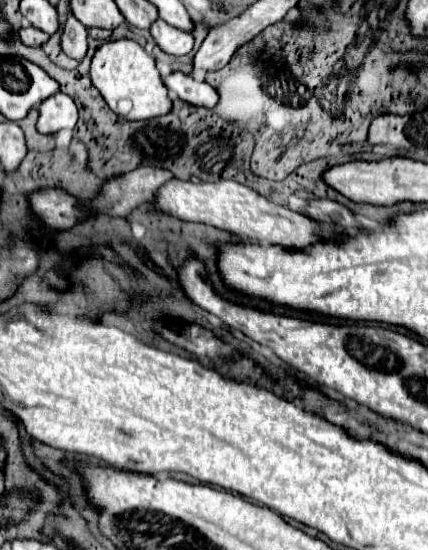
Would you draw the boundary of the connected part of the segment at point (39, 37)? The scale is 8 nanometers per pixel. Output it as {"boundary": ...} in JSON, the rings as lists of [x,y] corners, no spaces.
{"boundary":[[[35,27],[21,29],[19,31],[19,37],[29,47],[43,47],[49,41],[49,35],[47,33],[41,33],[41,29],[35,29]]]}

